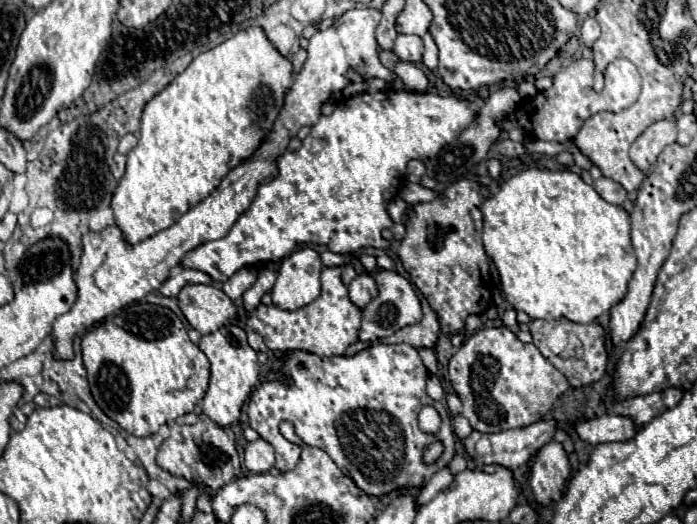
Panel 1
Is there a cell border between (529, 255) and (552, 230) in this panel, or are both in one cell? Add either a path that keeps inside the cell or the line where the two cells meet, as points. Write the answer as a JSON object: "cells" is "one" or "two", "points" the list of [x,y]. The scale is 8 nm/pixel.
{"cells":"one","points":[[539,238]]}

